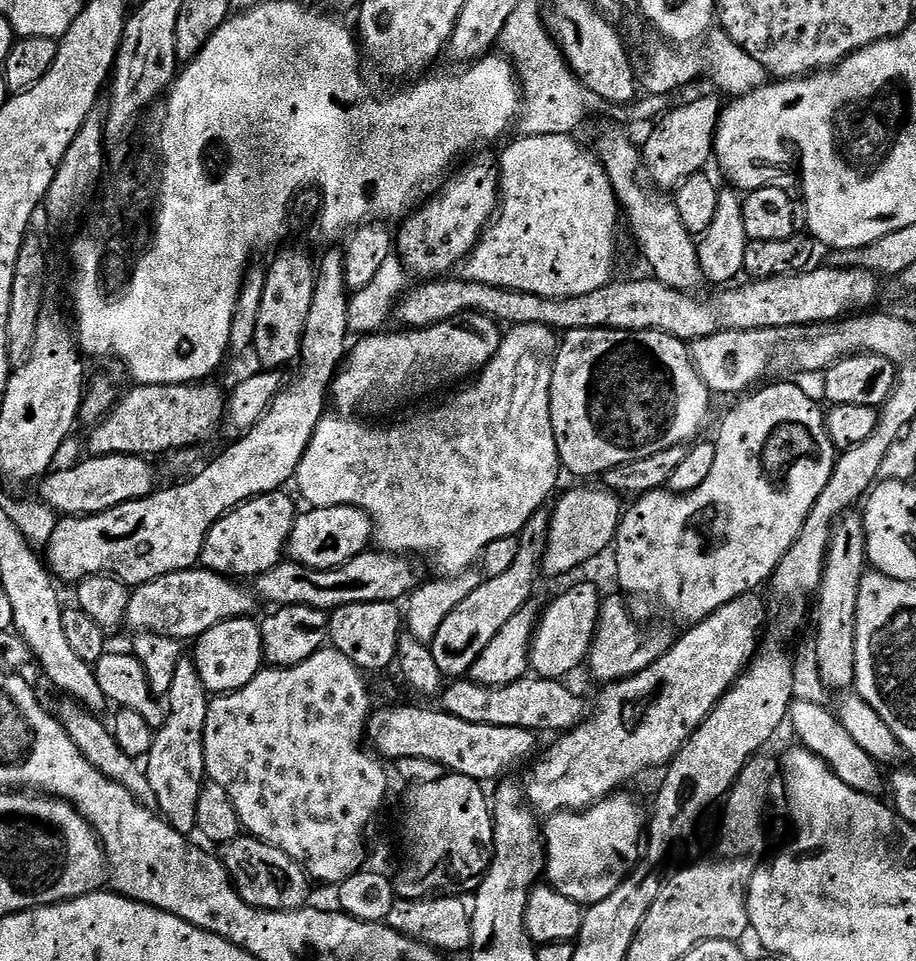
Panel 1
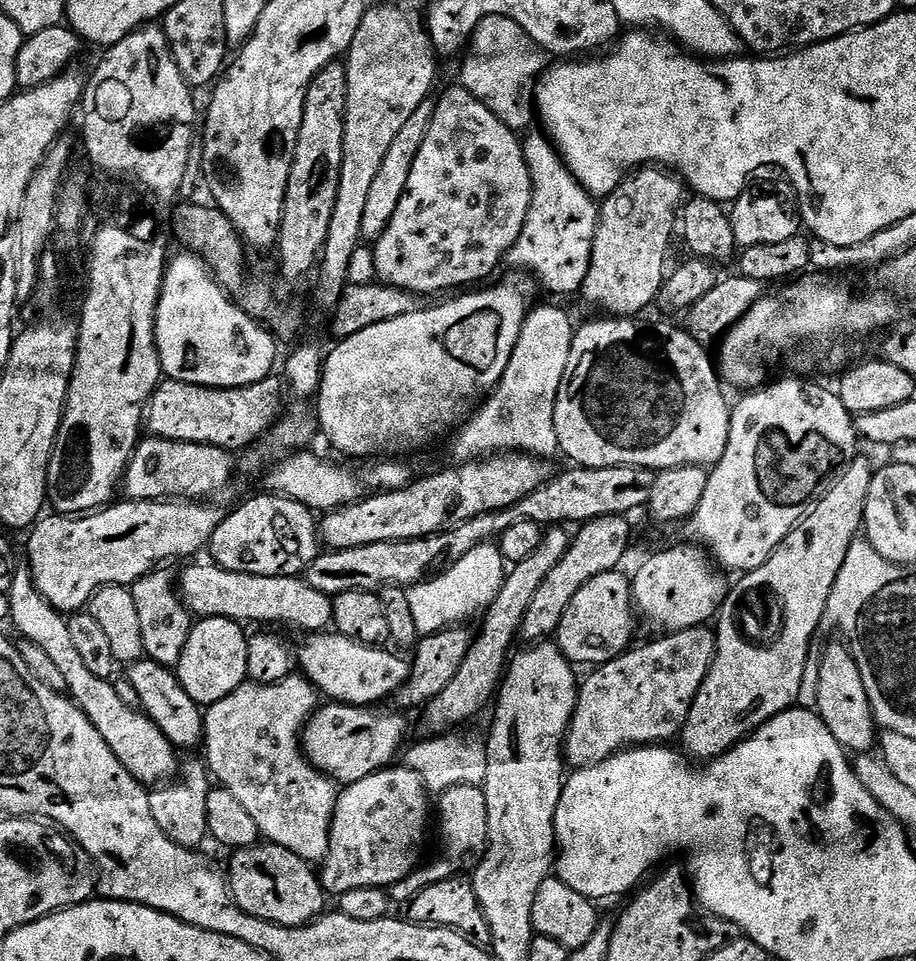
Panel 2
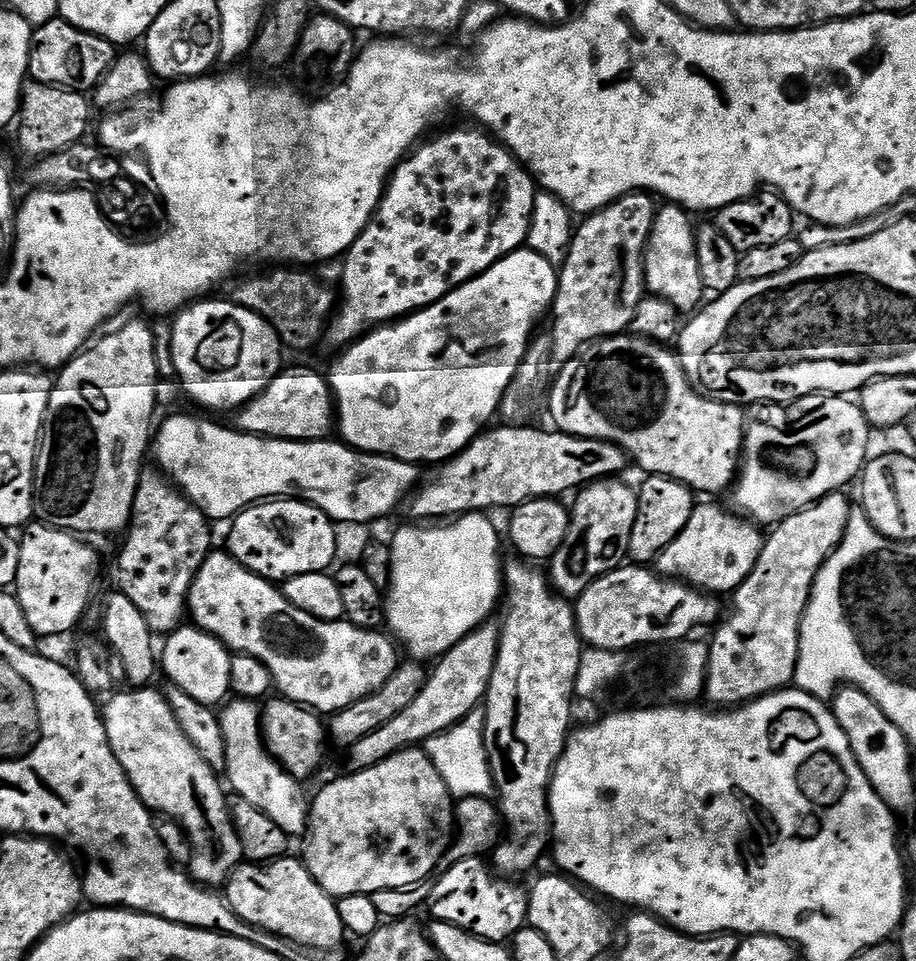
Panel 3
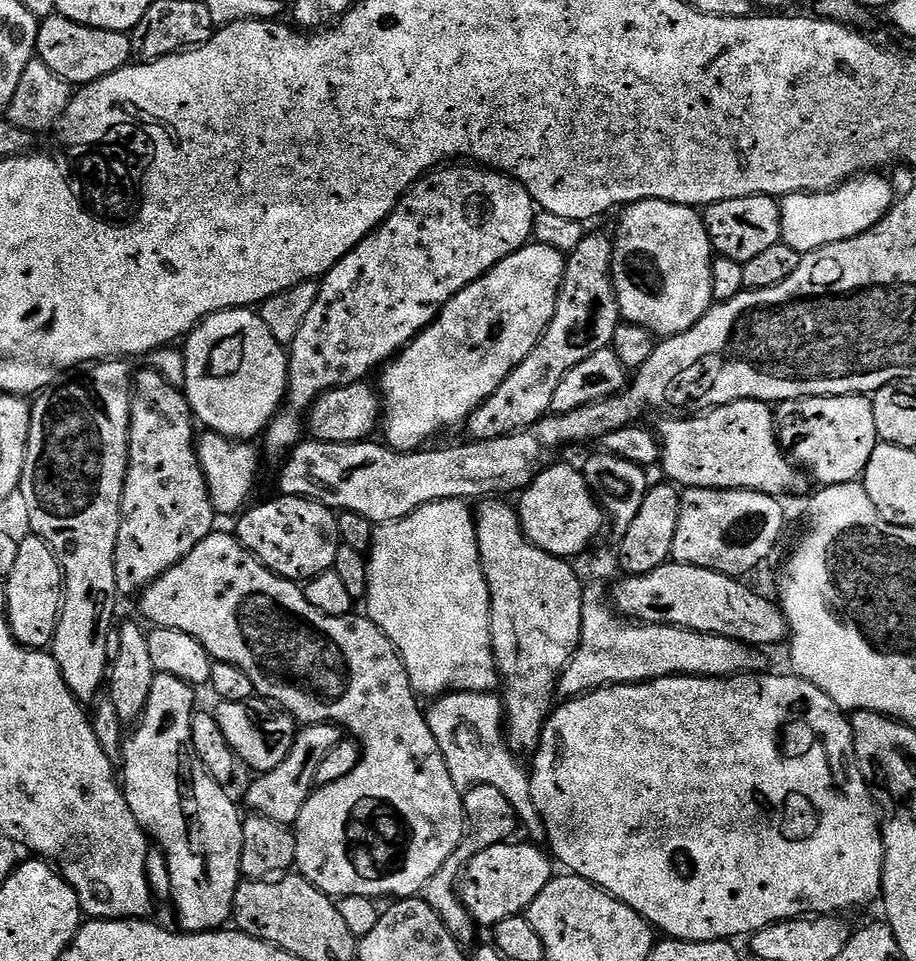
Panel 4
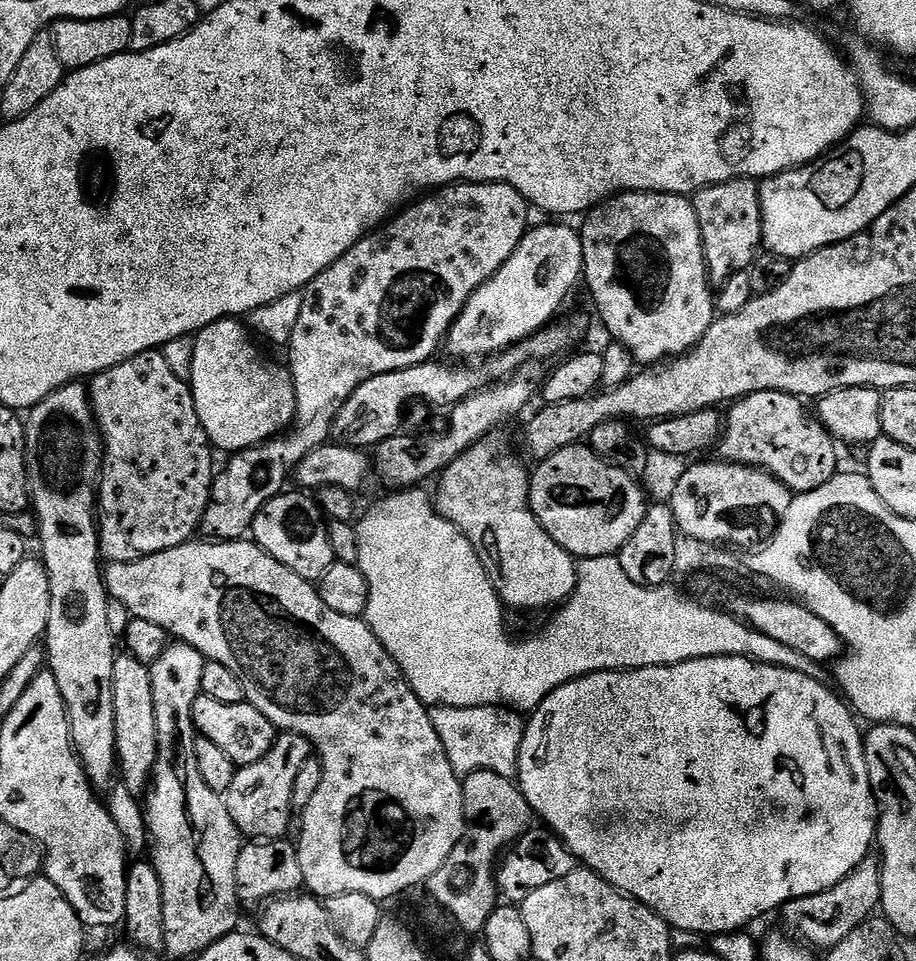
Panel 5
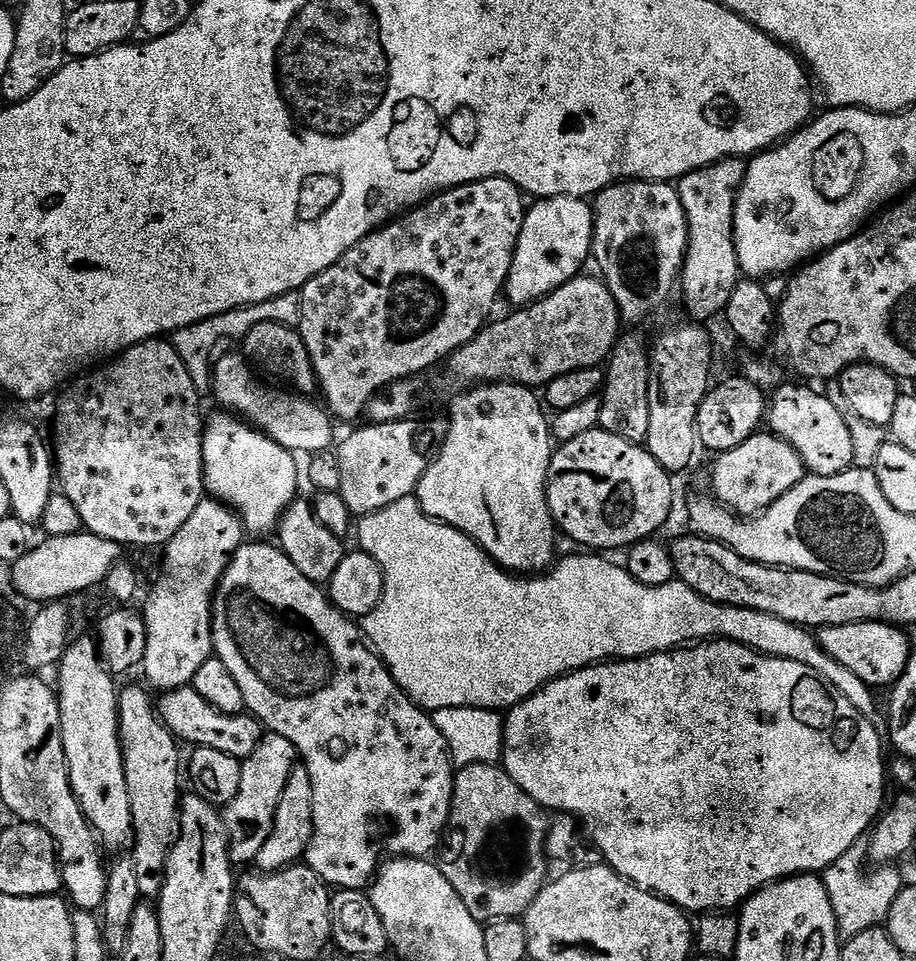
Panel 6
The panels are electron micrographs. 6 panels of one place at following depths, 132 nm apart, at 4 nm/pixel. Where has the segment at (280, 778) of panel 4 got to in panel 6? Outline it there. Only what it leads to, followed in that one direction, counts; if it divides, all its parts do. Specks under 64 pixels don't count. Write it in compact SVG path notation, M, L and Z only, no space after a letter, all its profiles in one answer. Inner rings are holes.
M265 731L258 750L250 754L241 763L242 782L238 782L238 794L223 805L222 815L224 828L228 831L228 854L233 865L255 865L262 846L274 830L274 818L278 810L278 802L282 802L282 790L286 790L286 778L298 767L298 757L294 742L282 738L282 734Z

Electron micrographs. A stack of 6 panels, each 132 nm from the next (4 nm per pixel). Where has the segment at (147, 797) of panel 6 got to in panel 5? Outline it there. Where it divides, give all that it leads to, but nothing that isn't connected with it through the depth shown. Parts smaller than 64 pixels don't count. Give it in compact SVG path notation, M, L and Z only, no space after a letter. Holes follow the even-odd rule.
M130 654L117 655L114 662L114 734L118 776L137 798L147 793L152 783L152 771L158 758L158 722L154 722L154 686L152 669Z

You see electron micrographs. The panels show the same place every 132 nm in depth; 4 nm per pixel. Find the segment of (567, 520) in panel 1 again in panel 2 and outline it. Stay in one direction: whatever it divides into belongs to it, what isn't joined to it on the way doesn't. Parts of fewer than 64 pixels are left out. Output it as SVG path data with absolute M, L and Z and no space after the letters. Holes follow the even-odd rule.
M552 526L541 535L538 550L530 554L530 558L522 558L522 562L511 565L507 569L502 586L494 598L494 602L488 605L483 613L484 625L480 628L480 633L475 633L470 650L466 658L462 658L462 666L458 674L454 674L454 682L442 690L423 709L422 715L428 719L428 724L432 730L452 730L455 724L464 724L471 716L476 716L484 707L493 703L500 687L500 681L510 663L514 647L512 643L520 636L520 627L524 621L526 610L530 610L530 602L534 598L534 593L538 591L538 586L562 562L562 558L568 550L570 536L564 533L565 529L560 526Z

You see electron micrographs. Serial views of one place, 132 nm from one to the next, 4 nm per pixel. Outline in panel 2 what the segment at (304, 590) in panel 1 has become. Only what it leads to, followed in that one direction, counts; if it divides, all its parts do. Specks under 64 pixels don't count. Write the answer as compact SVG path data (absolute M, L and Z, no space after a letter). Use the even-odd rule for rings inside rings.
M504 508L501 512L487 512L476 516L448 529L447 532L439 532L437 536L424 536L421 540L378 542L341 552L324 550L309 566L306 579L310 586L314 586L314 590L322 590L322 594L333 598L343 592L376 592L388 584L422 584L433 576L440 575L445 568L454 566L454 562L466 558L466 554L470 554L474 546L498 538L511 524L517 522L511 510Z

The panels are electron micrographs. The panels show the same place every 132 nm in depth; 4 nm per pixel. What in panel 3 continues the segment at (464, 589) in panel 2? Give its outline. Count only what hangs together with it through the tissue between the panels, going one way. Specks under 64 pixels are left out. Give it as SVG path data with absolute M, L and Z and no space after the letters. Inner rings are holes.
M469 512L439 526L404 528L390 540L392 583L386 592L386 624L408 647L409 657L435 661L495 610L496 599L502 596L502 559L500 536L488 518Z

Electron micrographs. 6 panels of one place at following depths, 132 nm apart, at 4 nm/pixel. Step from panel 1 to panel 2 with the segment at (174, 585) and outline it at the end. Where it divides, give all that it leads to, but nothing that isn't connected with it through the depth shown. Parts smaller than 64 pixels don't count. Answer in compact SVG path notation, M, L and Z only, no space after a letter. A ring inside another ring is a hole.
M215 563L192 564L184 573L178 576L178 591L184 605L193 617L221 616L237 622L244 620L257 620L260 626L276 626L272 624L289 624L292 628L301 628L301 633L311 634L325 631L332 624L333 597L322 594L322 590L314 590L307 579L300 576L255 576L231 572L225 568L217 568Z

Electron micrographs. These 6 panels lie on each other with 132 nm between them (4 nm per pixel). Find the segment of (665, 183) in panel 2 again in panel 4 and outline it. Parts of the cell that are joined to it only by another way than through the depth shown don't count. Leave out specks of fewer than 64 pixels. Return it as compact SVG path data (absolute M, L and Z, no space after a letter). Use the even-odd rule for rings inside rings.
M584 236L577 242L576 249L567 253L560 297L544 337L500 383L498 390L494 390L490 398L483 400L469 414L467 435L474 440L493 440L533 428L543 416L552 412L558 382L562 382L574 366L586 362L590 354L598 354L598 350L609 347L614 330L621 322L620 307L612 285L612 240L604 236Z

